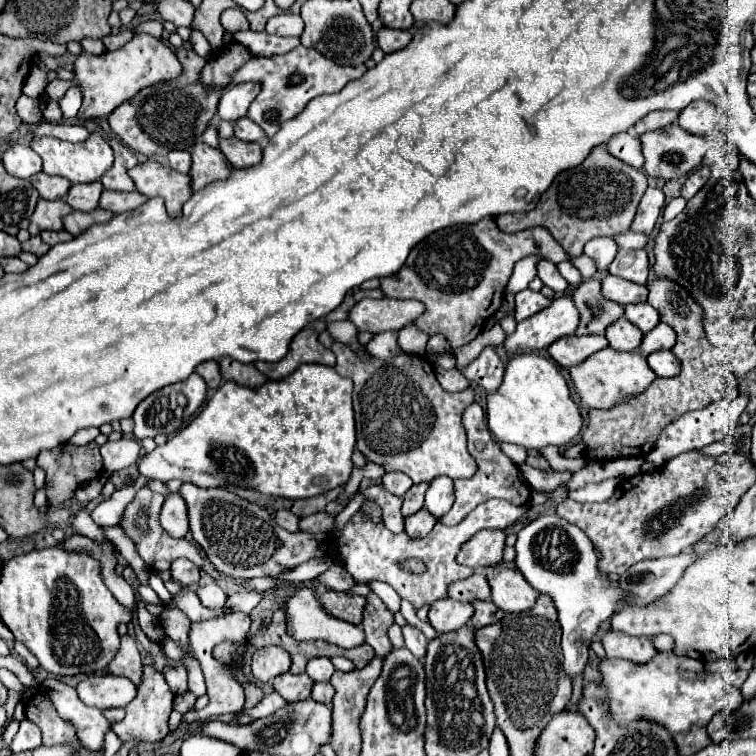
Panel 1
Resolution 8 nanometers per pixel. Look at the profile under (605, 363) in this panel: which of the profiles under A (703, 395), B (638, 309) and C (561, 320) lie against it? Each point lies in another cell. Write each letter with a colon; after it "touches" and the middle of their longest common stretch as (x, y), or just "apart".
A: touches (624, 398)
B: apart
C: apart

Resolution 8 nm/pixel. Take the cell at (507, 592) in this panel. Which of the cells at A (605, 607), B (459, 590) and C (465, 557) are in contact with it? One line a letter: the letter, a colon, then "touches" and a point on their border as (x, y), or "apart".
A: touches (525, 578)
B: touches (488, 584)
C: touches (492, 564)

